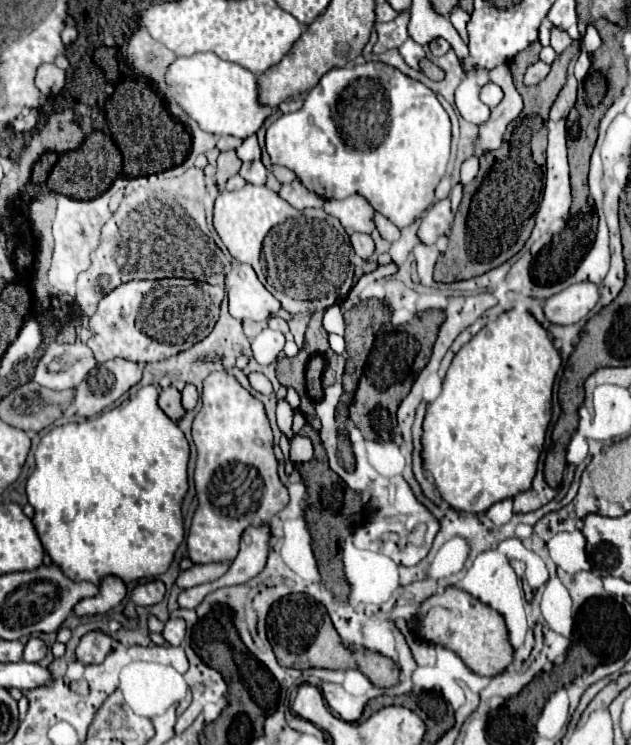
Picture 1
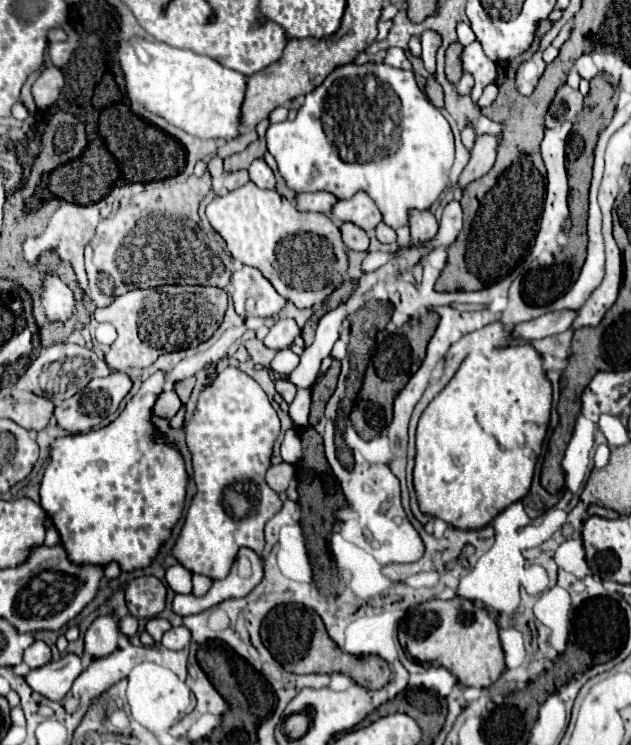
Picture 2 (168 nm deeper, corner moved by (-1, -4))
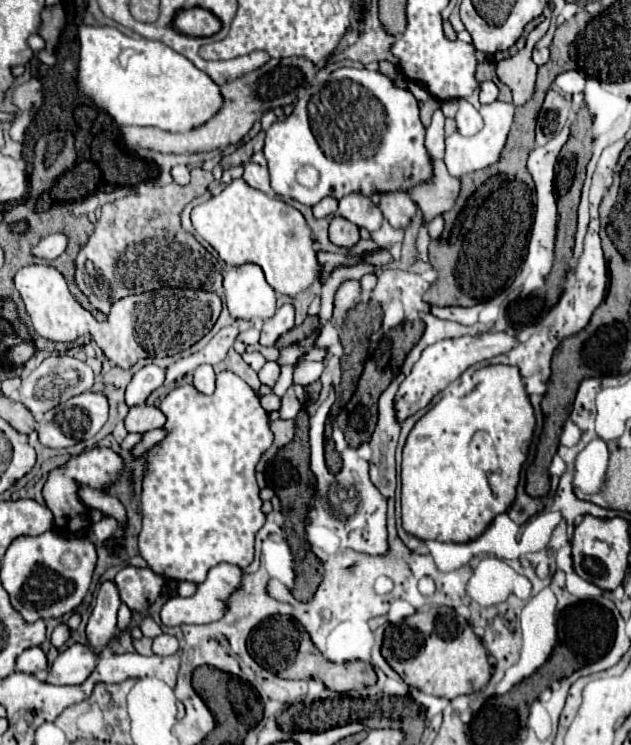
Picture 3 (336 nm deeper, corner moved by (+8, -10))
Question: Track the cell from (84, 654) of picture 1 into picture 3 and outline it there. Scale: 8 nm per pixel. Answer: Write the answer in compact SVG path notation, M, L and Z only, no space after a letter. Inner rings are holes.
M114 580L102 582L98 594L96 594L96 606L92 610L92 616L88 620L88 644L94 648L106 646L114 634L118 634L116 626L116 612L120 606L120 596Z

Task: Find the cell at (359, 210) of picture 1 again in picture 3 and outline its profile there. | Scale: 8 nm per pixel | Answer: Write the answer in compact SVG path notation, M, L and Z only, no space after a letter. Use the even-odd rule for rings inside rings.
M352 192L352 194L344 196L340 200L338 214L348 218L350 222L354 222L360 228L366 228L368 232L378 230L384 222L384 214L382 214L380 206L374 204L372 198L362 192Z

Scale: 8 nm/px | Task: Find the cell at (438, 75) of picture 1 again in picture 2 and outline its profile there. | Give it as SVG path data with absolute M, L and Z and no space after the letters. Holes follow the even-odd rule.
M429 76L427 80L425 80L425 90L427 90L427 96L431 98L431 102L439 108L439 106L443 106L443 88L441 88L441 84L433 78L433 76Z

